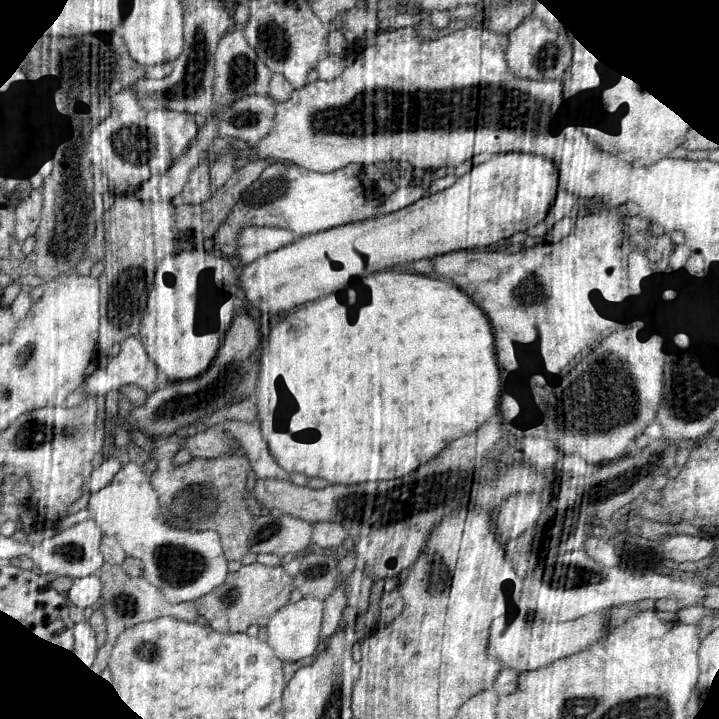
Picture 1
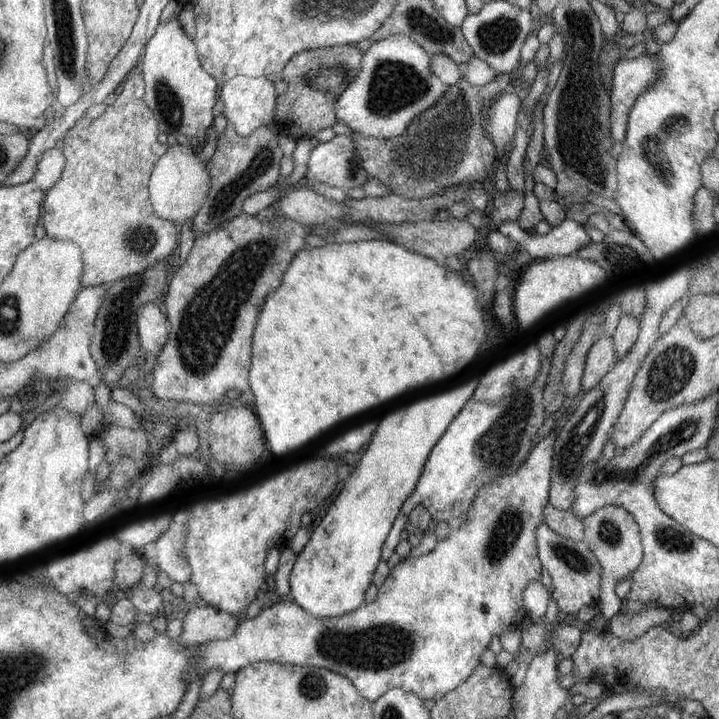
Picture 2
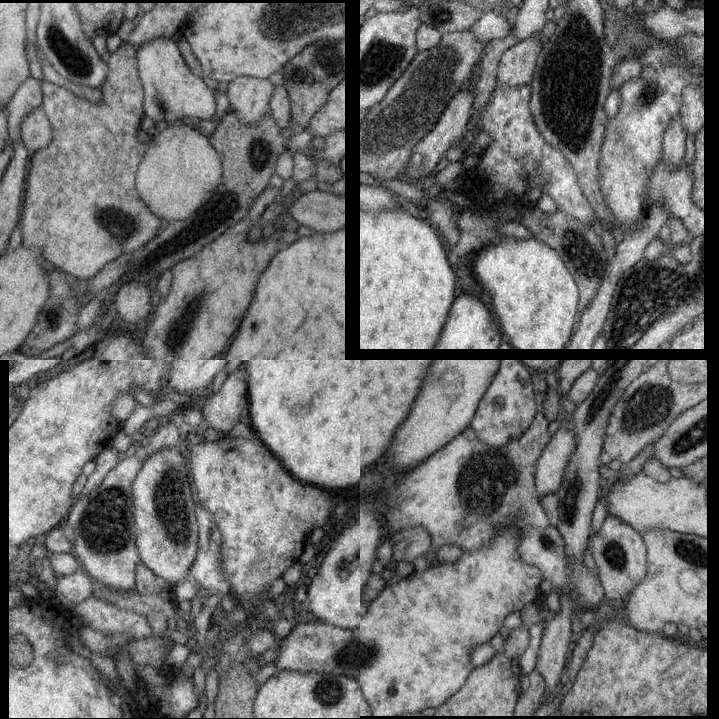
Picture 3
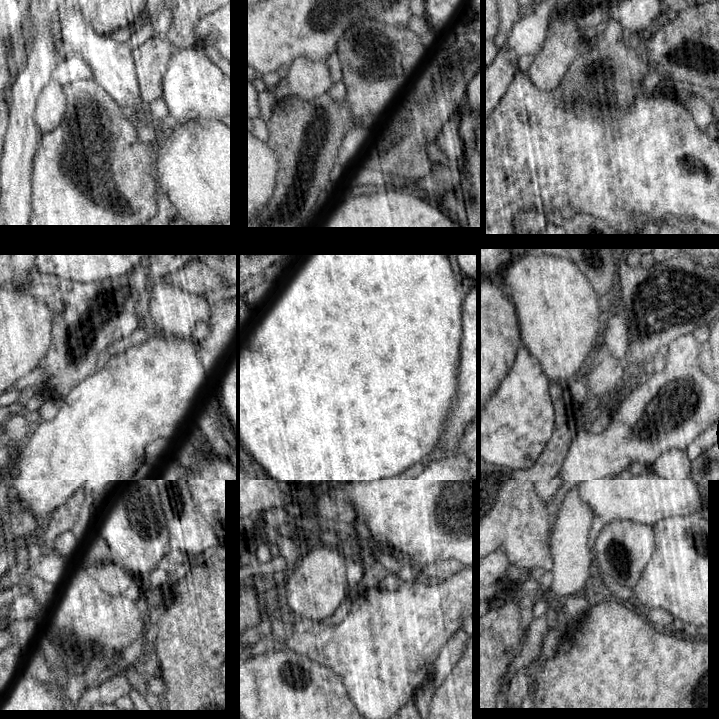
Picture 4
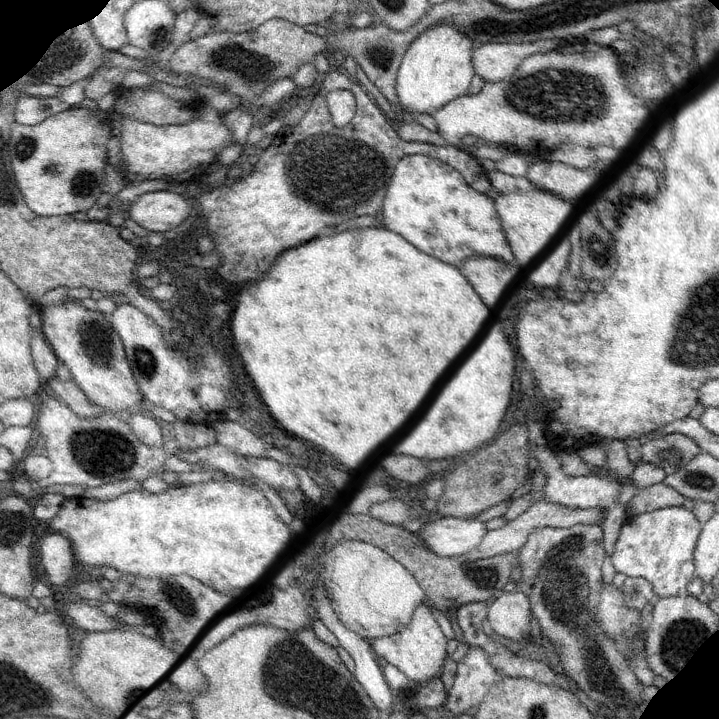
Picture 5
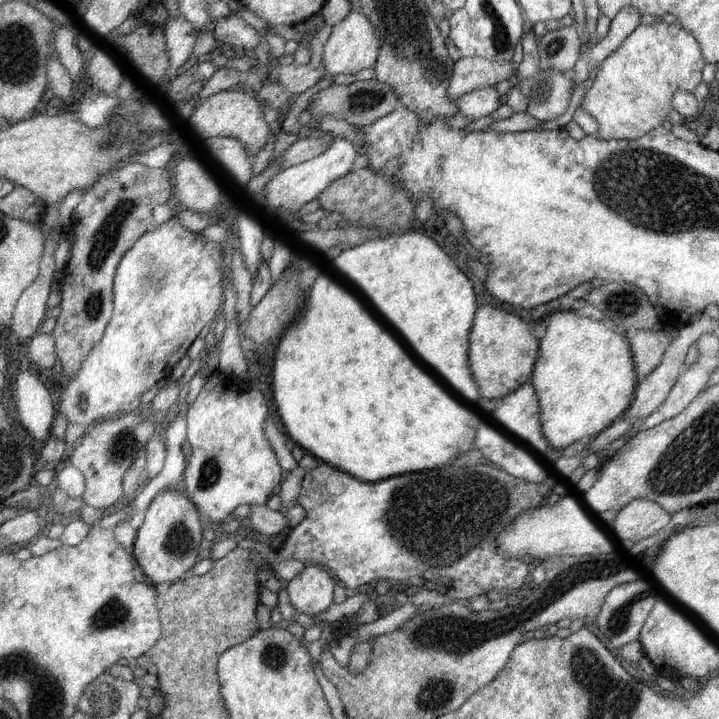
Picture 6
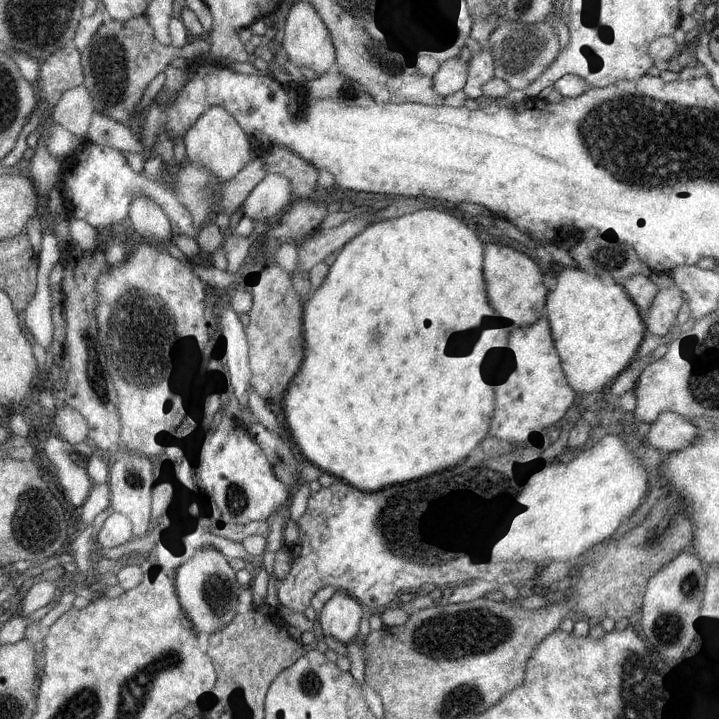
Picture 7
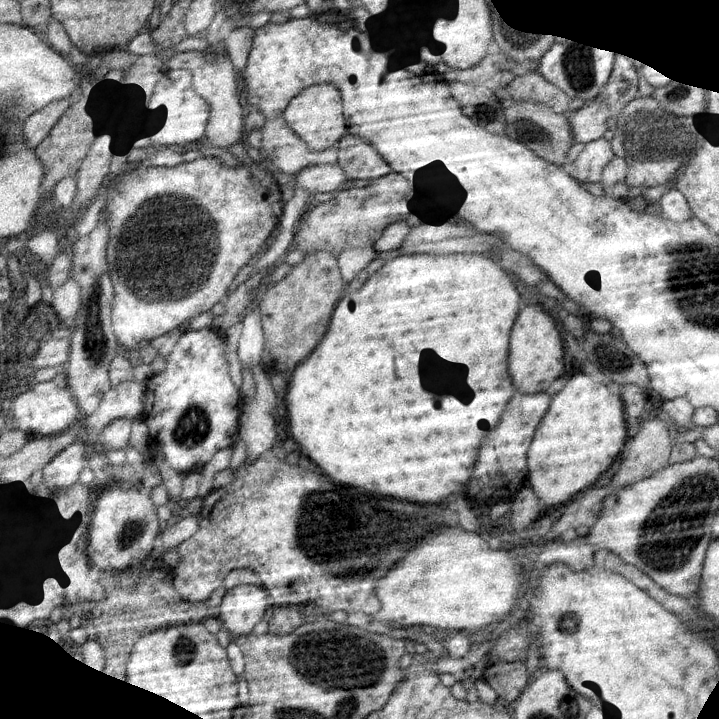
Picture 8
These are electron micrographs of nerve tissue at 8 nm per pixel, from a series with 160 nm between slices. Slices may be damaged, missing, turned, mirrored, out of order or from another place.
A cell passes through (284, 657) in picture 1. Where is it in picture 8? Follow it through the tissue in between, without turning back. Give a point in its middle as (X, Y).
(461, 28)

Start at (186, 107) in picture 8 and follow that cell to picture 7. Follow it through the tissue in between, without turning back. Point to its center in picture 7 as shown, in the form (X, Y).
(96, 185)

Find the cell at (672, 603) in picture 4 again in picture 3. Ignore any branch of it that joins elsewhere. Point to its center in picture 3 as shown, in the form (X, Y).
(690, 584)

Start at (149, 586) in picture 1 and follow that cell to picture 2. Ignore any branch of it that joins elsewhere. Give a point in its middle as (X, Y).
(416, 18)

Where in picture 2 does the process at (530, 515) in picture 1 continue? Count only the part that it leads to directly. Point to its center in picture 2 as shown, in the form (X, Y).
(152, 330)

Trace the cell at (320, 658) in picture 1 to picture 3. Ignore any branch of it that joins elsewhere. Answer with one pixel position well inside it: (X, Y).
(170, 91)

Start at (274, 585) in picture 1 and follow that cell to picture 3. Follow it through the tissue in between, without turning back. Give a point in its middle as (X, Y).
(315, 72)

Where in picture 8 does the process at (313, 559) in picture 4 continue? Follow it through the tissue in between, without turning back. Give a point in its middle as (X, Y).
(241, 607)

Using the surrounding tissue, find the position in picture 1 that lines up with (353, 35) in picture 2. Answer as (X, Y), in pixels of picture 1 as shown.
(177, 618)

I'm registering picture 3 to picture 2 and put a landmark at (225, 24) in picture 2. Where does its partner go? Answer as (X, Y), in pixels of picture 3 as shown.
(213, 27)

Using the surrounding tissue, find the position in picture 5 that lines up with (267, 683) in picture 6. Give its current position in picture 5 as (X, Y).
(60, 170)

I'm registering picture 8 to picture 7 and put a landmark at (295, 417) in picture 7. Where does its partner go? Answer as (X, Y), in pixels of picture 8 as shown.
(280, 382)

